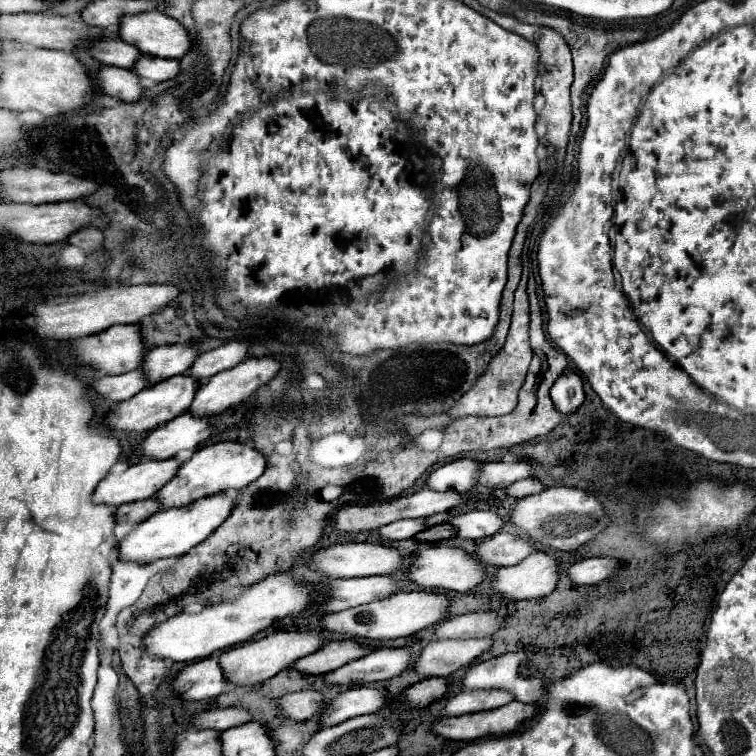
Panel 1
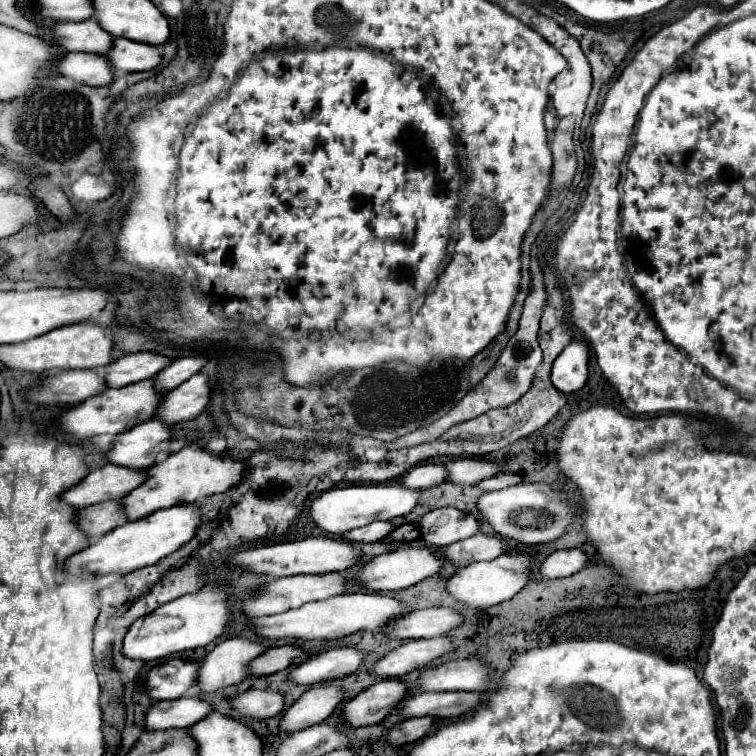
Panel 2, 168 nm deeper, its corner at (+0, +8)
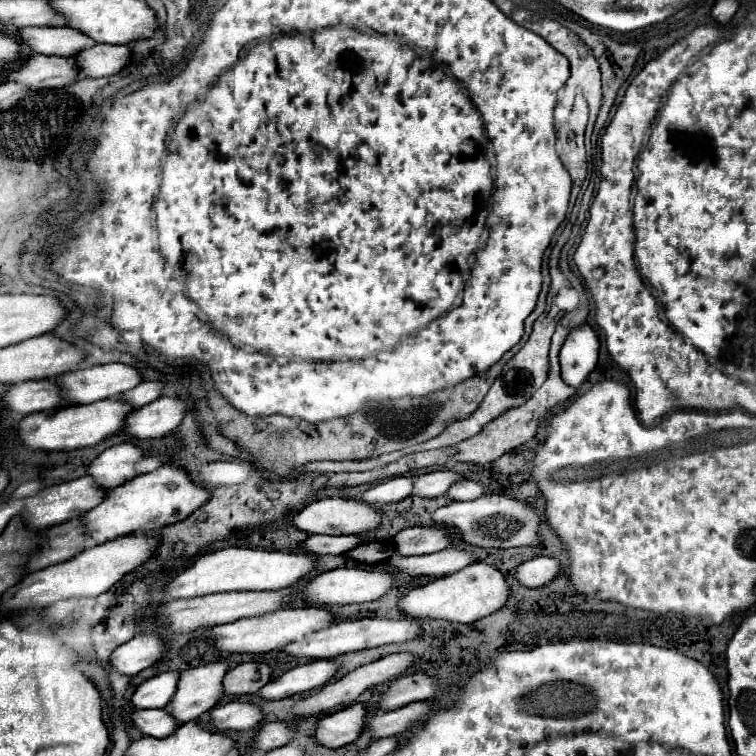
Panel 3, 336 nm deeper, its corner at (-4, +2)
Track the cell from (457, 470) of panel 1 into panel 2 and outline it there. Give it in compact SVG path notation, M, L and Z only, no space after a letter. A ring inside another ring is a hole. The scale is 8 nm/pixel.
M426 463L412 467L408 473L398 477L398 483L408 489L430 489L438 483L446 481L446 473L442 473L442 463Z

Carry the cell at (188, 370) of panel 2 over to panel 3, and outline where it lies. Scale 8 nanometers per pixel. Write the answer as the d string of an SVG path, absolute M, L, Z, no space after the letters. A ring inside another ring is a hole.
M144 381L138 387L134 387L132 391L126 391L122 395L122 399L128 401L132 407L144 407L144 405L156 401L158 397L162 397L162 391L164 391L162 381Z

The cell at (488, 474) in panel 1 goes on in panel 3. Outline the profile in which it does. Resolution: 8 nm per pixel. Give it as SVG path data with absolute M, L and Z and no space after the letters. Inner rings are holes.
M432 471L432 473L416 477L412 495L420 495L420 497L446 495L446 489L450 489L454 483L458 483L462 479L464 477L454 471Z

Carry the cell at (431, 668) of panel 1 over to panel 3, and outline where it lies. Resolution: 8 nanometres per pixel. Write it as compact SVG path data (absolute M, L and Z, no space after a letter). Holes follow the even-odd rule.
M394 653L394 655L386 655L378 661L372 661L368 665L362 665L354 671L350 671L348 675L344 675L342 679L338 681L332 681L332 683L326 683L318 693L314 693L312 697L308 699L300 699L296 705L294 705L294 715L296 719L306 719L306 717L312 717L312 715L318 715L330 707L336 707L336 705L350 705L354 703L368 687L374 687L374 685L380 685L380 683L386 683L386 681L392 681L392 679L398 679L400 675L404 675L412 663L414 663L416 655L410 655L410 653Z

